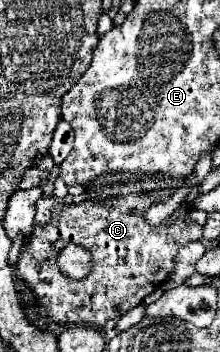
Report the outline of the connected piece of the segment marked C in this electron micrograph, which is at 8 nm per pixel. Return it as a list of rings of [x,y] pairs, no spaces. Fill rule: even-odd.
[[[140,178],[138,182],[128,184],[106,186],[104,190],[114,192],[112,210],[90,200],[70,206],[56,202],[56,198],[52,196],[42,196],[38,200],[34,232],[30,236],[28,250],[20,254],[16,278],[34,292],[36,308],[42,318],[48,318],[50,322],[62,326],[80,324],[102,328],[106,320],[118,320],[122,314],[132,310],[144,296],[148,296],[148,292],[154,292],[172,274],[178,250],[184,244],[202,238],[202,226],[184,222],[186,212],[172,226],[146,224],[144,212],[154,202],[154,196],[162,194],[162,190],[156,188],[152,192],[138,192],[138,188],[142,188],[142,182],[148,182],[148,178]],[[68,242],[80,244],[92,254],[94,268],[84,280],[70,280],[60,274],[56,266],[58,252]]]

